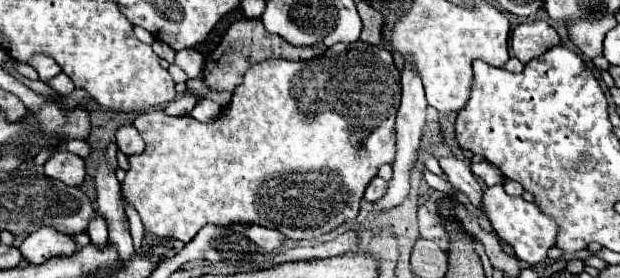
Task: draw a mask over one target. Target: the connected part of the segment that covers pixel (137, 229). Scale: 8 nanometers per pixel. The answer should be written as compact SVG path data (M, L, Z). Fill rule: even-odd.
M125 203L125 212L129 221L129 229L133 239L135 252L137 254L143 254L143 252L145 252L143 248L145 232L141 219L137 214L137 211L130 206L129 203Z

